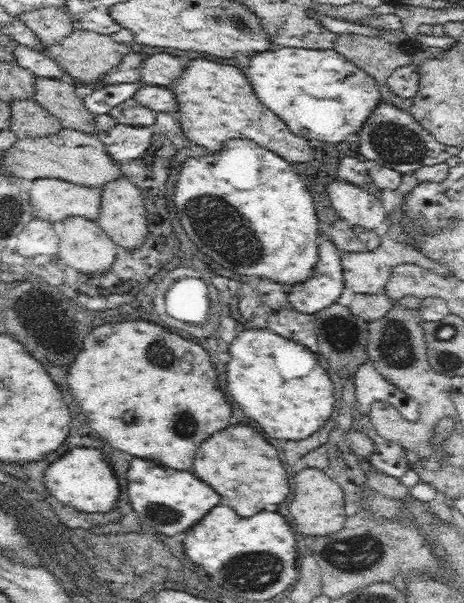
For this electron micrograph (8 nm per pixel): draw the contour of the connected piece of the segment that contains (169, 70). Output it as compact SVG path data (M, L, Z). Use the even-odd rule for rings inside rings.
M167 53L144 56L139 68L140 82L167 87L171 79L175 77L173 73L177 73L181 65L183 65L183 60Z

